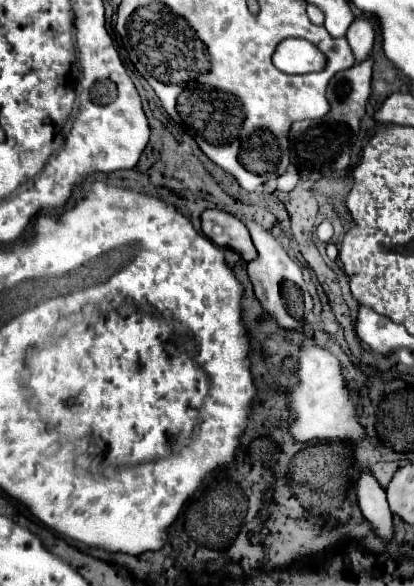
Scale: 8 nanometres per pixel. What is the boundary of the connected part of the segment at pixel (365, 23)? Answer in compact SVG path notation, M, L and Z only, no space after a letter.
M359 16L353 20L353 24L347 30L347 40L353 48L353 54L357 58L357 62L363 62L375 42L375 24L371 18L367 16Z

